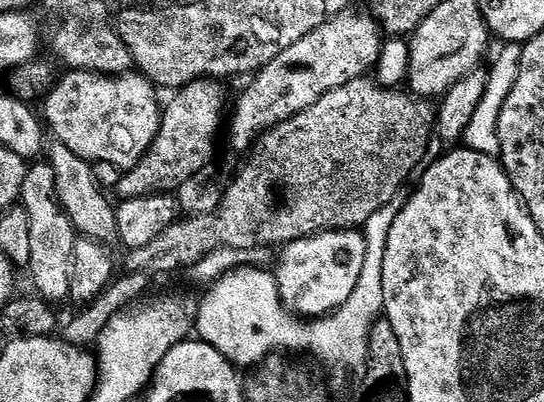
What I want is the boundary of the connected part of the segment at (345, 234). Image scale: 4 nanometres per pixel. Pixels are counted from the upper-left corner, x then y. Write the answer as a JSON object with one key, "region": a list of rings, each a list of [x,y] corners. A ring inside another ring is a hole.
{"region":[[[355,228],[318,232],[285,244],[281,251],[276,270],[278,293],[286,310],[306,321],[329,316],[351,302],[368,254],[363,232]]]}

